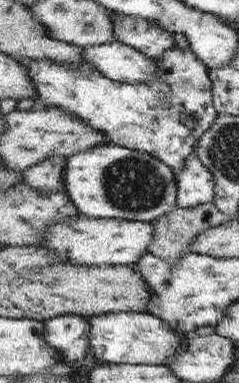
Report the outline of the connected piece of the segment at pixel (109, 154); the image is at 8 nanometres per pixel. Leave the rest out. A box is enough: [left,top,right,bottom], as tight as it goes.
[64,144,177,222]

